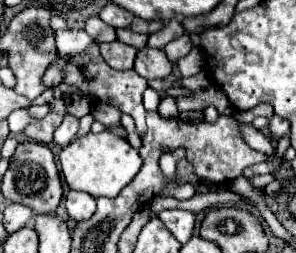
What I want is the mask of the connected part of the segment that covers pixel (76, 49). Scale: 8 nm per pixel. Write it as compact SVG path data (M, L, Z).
M56 30L54 38L60 54L80 54L94 42L84 30Z

